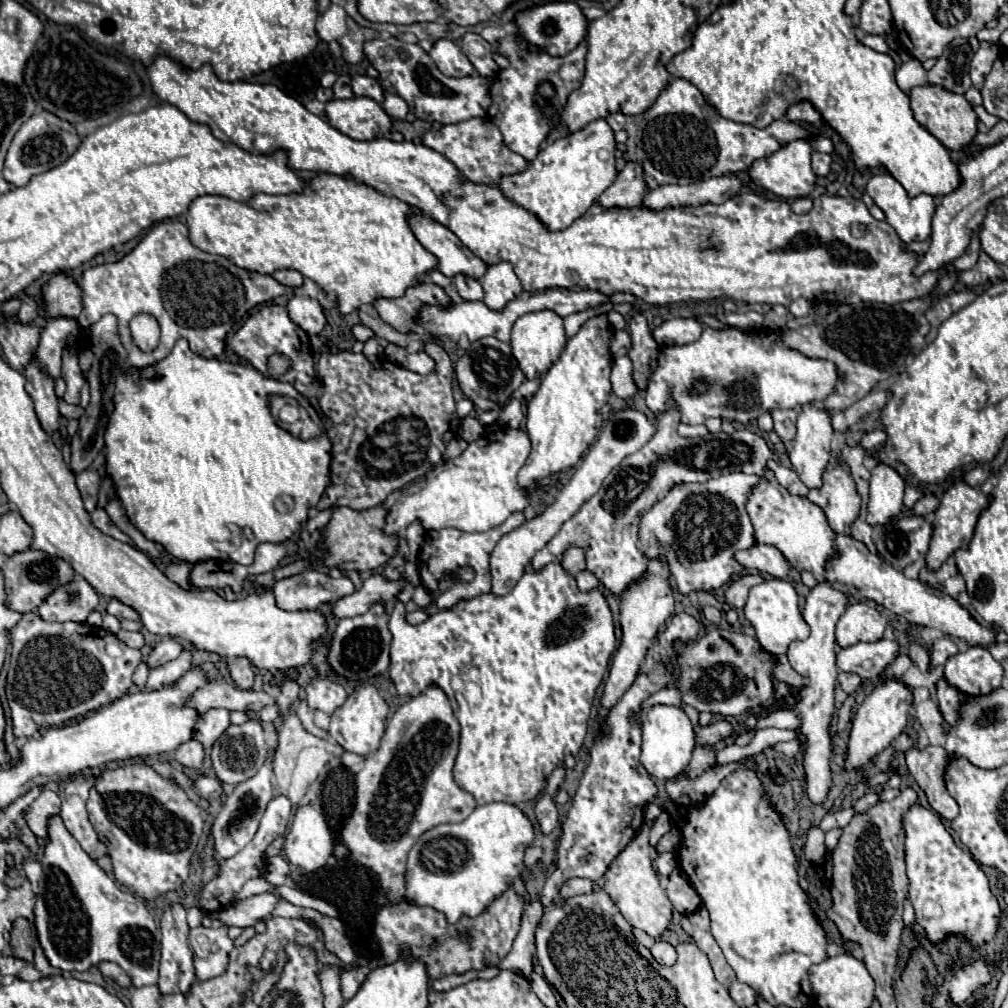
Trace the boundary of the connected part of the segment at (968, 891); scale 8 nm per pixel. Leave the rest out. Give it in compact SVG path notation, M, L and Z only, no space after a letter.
M913 804L903 816L903 832L909 900L915 908L915 920L925 930L927 940L933 946L939 946L949 936L957 934L969 940L975 948L991 942L1001 924L1001 906L989 890L981 866L971 854L963 854L943 826L941 816L933 810Z

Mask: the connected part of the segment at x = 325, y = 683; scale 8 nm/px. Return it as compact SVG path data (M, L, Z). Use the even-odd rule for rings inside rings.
M315 678L305 690L307 690L309 708L321 710L325 714L333 714L347 700L347 692L341 684L323 678Z

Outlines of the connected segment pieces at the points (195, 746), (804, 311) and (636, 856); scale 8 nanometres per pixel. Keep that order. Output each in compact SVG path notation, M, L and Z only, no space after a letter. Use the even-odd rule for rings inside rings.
M189 740L187 744L181 744L175 752L177 756L177 762L183 764L185 768L191 768L191 770L199 770L201 764L203 764L203 756L205 756L205 750L199 742L195 740Z
M797 298L797 300L789 306L789 310L791 310L791 314L793 314L795 318L803 318L803 316L809 314L811 304L809 304L805 298Z
M643 826L641 832L631 840L631 844L611 862L603 876L603 890L611 896L611 900L621 910L623 918L633 926L645 930L653 938L661 938L671 920L673 920L673 904L669 902L665 890L659 884L657 872L651 866L651 846L649 846L649 828Z

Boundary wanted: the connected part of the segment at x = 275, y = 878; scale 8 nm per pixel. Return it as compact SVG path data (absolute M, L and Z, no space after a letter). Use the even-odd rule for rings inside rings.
M273 856L267 860L267 866L265 866L265 872L263 872L263 878L273 884L273 886L283 886L285 880L289 876L289 864L287 860L283 860L281 856Z

